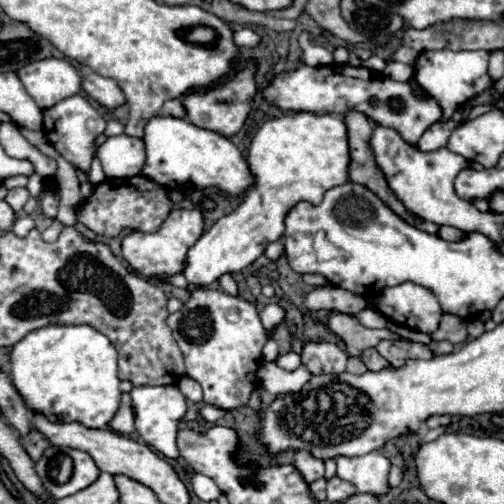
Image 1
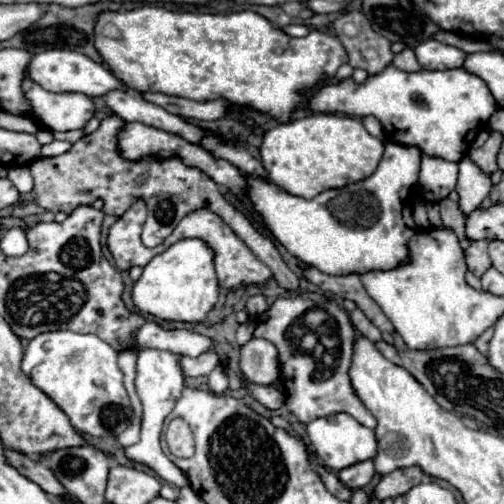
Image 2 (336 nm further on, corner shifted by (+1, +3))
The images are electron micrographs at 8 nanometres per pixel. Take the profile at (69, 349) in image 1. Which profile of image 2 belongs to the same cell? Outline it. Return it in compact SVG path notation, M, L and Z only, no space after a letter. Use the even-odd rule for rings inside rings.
M71 330L39 334L37 338L33 338L27 344L21 368L29 376L29 380L69 416L69 420L77 432L105 438L105 436L117 436L129 428L133 408L131 408L127 390L123 386L123 372L117 366L117 352L107 342L97 338L95 334L77 334Z

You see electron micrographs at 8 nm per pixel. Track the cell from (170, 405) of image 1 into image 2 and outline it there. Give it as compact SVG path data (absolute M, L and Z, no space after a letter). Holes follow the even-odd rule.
M143 350L143 352L139 352L139 356L137 356L137 378L135 378L135 386L137 386L137 394L141 398L141 404L143 404L141 440L137 444L125 448L125 456L131 462L149 466L159 478L163 478L171 486L177 486L177 488L187 486L189 482L187 482L185 474L163 454L161 444L159 444L163 420L173 410L175 402L179 400L179 396L183 392L183 372L179 368L179 358L173 352L163 352L163 350Z

